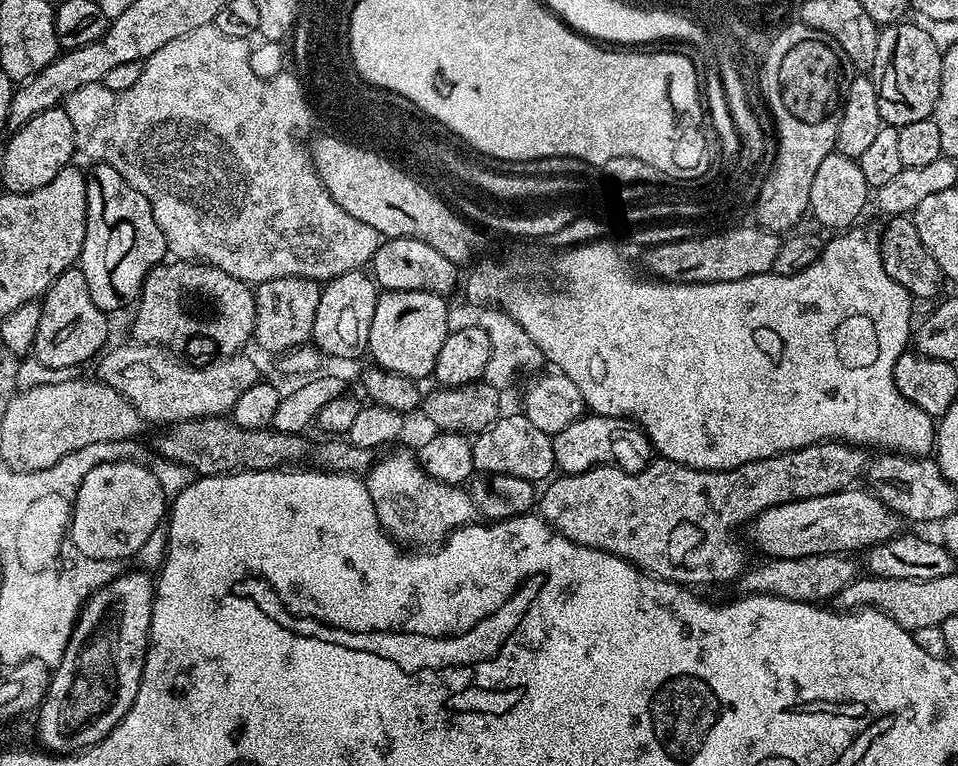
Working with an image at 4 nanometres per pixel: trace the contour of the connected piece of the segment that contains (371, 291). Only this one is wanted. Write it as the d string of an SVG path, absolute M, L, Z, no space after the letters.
M357 270L337 276L323 289L321 307L316 319L315 341L325 344L336 356L356 356L368 344L372 319L376 316L378 284L367 271Z

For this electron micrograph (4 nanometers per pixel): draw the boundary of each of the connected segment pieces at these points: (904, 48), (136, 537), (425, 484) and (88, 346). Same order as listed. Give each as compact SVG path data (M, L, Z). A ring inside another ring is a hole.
M900 22L891 29L888 40L884 38L876 41L875 71L880 71L880 80L875 81L876 101L878 102L878 114L885 125L893 128L901 128L910 122L922 122L929 119L936 111L940 83L942 82L942 55L941 45L936 45L936 40L924 28L916 24L904 24Z
M138 460L100 463L80 483L69 524L71 545L97 559L119 560L135 555L148 540L149 533L157 529L158 518L167 513L163 486L161 477Z
M408 450L392 452L385 460L377 459L375 464L366 473L368 493L374 502L376 517L381 527L393 540L401 545L416 544L412 546L440 546L443 545L449 531L457 527L459 516L472 518L477 515L475 506L470 502L467 491L455 484L447 484L443 479L428 476L428 472L415 460L413 453Z
M80 267L66 269L64 273L58 274L56 281L42 297L42 323L38 325L34 349L36 363L47 368L71 370L75 364L90 359L92 355L95 357L108 340L108 320L109 313L103 312L94 302Z

